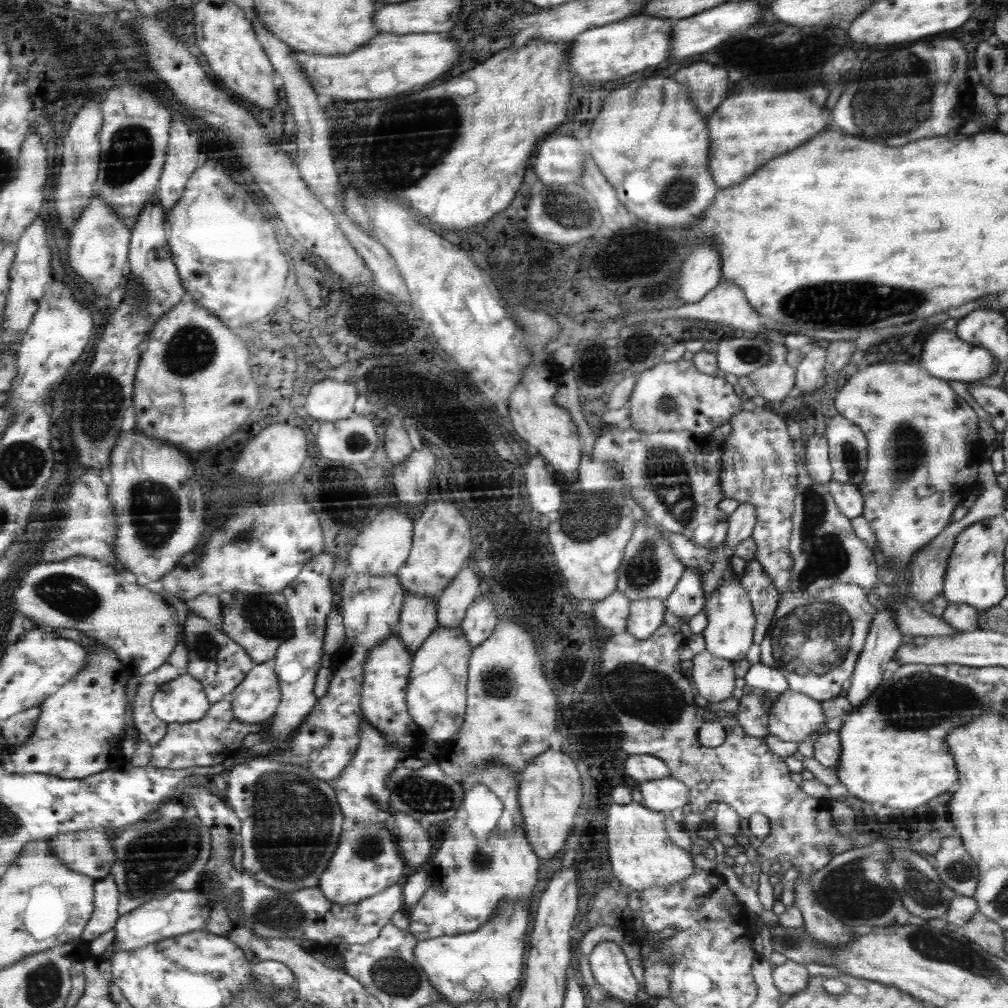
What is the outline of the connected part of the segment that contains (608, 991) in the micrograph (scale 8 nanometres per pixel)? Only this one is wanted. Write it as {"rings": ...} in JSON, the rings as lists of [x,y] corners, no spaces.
{"rings":[[[604,940],[589,955],[590,968],[596,982],[600,984],[606,995],[632,1003],[638,986],[630,972],[628,960],[614,940]]]}

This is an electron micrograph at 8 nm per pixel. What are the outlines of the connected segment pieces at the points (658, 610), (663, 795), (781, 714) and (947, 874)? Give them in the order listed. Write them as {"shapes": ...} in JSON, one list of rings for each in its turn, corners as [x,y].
{"shapes":[[[[654,597],[633,601],[629,612],[627,631],[636,639],[647,640],[664,624],[666,607],[664,600]]],[[[672,776],[641,783],[641,803],[658,812],[684,808],[689,803],[690,789],[681,779]]],[[[792,690],[776,696],[768,718],[769,734],[798,744],[809,736],[818,736],[818,727],[828,719],[820,701]]],[[[960,836],[943,838],[936,853],[936,871],[941,881],[955,893],[972,897],[980,884],[980,868],[965,849]]]]}

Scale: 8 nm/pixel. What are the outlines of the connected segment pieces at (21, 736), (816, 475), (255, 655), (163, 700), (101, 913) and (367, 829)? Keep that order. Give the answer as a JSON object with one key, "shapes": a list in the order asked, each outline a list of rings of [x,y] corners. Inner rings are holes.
{"shapes":[[[[36,705],[18,713],[18,716],[10,717],[10,720],[2,726],[2,734],[7,742],[20,747],[31,740],[34,732],[38,730],[38,720],[41,713],[42,705]]],[[[814,434],[806,440],[806,472],[820,485],[828,485],[832,479],[832,467],[828,454],[828,442],[824,434]]],[[[162,578],[160,580],[154,580],[150,584],[146,584],[150,590],[162,594],[168,602],[180,610],[180,620],[182,625],[186,623],[189,610],[200,615],[200,617],[206,618],[210,622],[210,627],[214,628],[217,632],[225,632],[230,635],[238,644],[246,647],[246,652],[250,655],[252,661],[255,664],[266,662],[266,660],[272,661],[277,654],[276,650],[280,648],[282,644],[292,638],[292,620],[290,620],[290,614],[288,614],[288,600],[285,595],[280,593],[260,595],[258,593],[253,594],[226,594],[225,596],[218,598],[216,595],[202,596],[194,598],[192,602],[183,602],[179,598],[170,598],[170,595],[164,589],[164,582]],[[221,599],[223,603],[226,603],[226,608],[221,608]]],[[[190,673],[162,686],[153,704],[157,715],[170,724],[201,721],[213,708],[205,684]]],[[[108,874],[106,878],[98,880],[96,912],[82,938],[85,941],[93,942],[106,932],[116,928],[121,917],[120,905],[121,892],[115,876]]],[[[354,823],[350,830],[342,834],[341,846],[338,846],[328,869],[322,874],[318,888],[334,903],[358,903],[390,886],[400,884],[406,864],[404,855],[398,850],[398,844],[392,840],[392,830],[388,828],[388,824]]]]}

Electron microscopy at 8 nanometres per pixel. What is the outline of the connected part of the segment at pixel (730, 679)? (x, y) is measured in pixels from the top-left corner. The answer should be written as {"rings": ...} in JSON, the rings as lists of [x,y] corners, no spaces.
{"rings":[[[699,649],[689,663],[689,675],[694,686],[698,687],[698,694],[708,700],[708,702],[720,702],[726,700],[732,690],[734,690],[734,667],[732,661],[726,658],[714,656],[714,654]]]}

